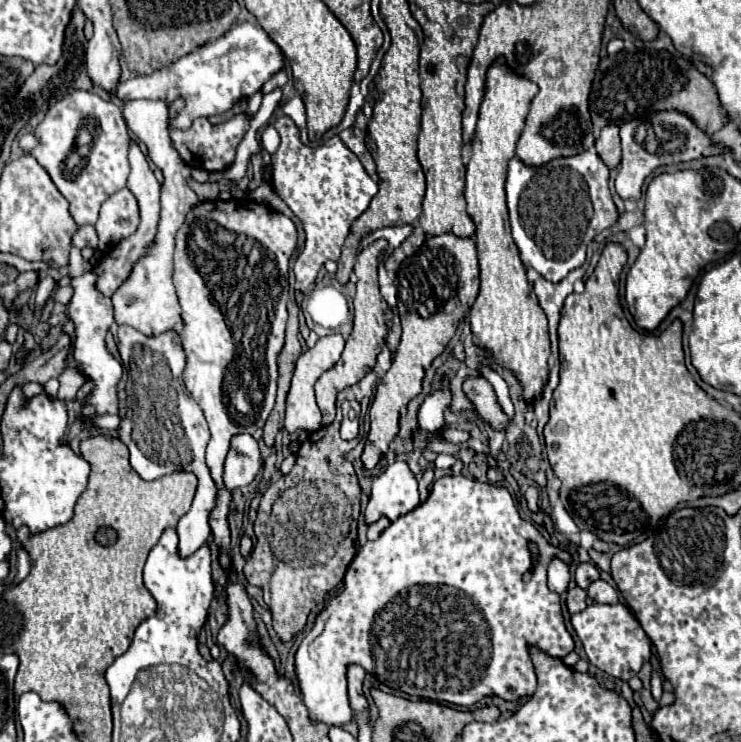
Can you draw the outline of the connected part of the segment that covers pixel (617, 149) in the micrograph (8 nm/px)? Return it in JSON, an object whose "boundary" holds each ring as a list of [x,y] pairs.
{"boundary":[[[605,126],[601,130],[599,138],[595,140],[595,152],[609,168],[615,168],[621,162],[621,142],[617,126]]]}

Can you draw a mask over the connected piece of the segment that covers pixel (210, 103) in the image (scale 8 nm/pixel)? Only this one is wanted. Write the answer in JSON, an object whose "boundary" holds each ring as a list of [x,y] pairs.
{"boundary":[[[237,22],[233,24],[221,38],[203,44],[201,48],[177,58],[175,62],[155,70],[149,76],[135,76],[127,82],[121,82],[117,88],[119,100],[133,100],[133,98],[149,98],[149,100],[163,100],[167,106],[173,100],[181,98],[185,104],[181,112],[173,118],[169,116],[169,128],[187,130],[191,122],[199,116],[215,116],[223,114],[233,108],[235,102],[241,98],[253,96],[273,74],[285,68],[285,54],[283,50],[267,36],[267,32],[253,22]]]}

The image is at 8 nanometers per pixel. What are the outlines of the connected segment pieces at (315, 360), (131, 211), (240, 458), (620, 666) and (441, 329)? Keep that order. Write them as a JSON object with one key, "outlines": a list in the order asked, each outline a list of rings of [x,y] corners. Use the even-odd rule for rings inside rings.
{"outlines":[[[[329,334],[325,338],[319,338],[319,342],[309,348],[307,352],[303,352],[297,360],[297,366],[295,366],[295,374],[293,374],[293,382],[291,382],[291,390],[289,390],[289,396],[287,396],[287,414],[285,414],[285,424],[283,428],[293,434],[293,432],[301,432],[301,430],[317,430],[321,426],[321,410],[315,402],[315,392],[313,392],[313,384],[319,380],[319,376],[333,368],[339,358],[341,358],[341,352],[345,348],[345,340],[341,334]]],[[[121,188],[111,194],[99,212],[99,220],[95,222],[95,230],[99,234],[99,250],[109,250],[111,244],[117,244],[125,234],[133,234],[139,222],[137,200],[133,198],[129,188]]],[[[251,434],[233,436],[231,448],[225,460],[223,486],[227,490],[249,486],[257,478],[261,468],[263,468],[263,458],[261,458],[257,440]]],[[[591,604],[583,612],[573,614],[571,618],[577,636],[581,638],[589,662],[607,672],[613,678],[629,680],[637,676],[643,662],[651,658],[651,642],[643,628],[639,626],[637,618],[625,604],[605,606],[605,604]],[[609,660],[609,662],[607,662]]],[[[455,234],[433,236],[425,240],[417,252],[401,262],[397,270],[397,308],[401,316],[403,336],[397,348],[397,356],[387,374],[381,378],[371,404],[371,430],[361,456],[365,468],[373,470],[379,464],[381,456],[389,452],[389,444],[399,432],[401,414],[405,412],[407,404],[417,394],[421,394],[425,370],[439,354],[443,354],[445,346],[457,330],[455,320],[463,316],[463,306],[465,310],[471,308],[477,292],[479,264],[475,242],[471,238],[459,238]],[[419,312],[427,312],[427,316]]]]}

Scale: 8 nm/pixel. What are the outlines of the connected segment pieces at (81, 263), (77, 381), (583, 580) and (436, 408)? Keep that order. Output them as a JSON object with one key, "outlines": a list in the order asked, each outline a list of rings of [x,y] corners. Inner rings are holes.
{"outlines":[[[[71,248],[69,272],[67,272],[67,276],[69,276],[69,278],[77,278],[77,276],[81,276],[81,274],[85,274],[85,272],[89,272],[89,270],[91,270],[91,262],[81,256],[81,250],[79,250],[79,248]]],[[[65,368],[61,374],[59,374],[59,400],[63,402],[69,402],[75,398],[77,390],[83,386],[85,378],[81,378],[81,372],[77,368]]],[[[587,562],[587,564],[579,564],[575,570],[575,580],[581,588],[589,588],[591,582],[595,582],[599,578],[599,570],[595,564]]],[[[445,382],[439,390],[431,392],[421,410],[419,410],[419,424],[421,428],[433,432],[433,430],[439,430],[445,426],[445,418],[443,418],[443,412],[445,412],[445,406],[449,404],[451,400],[451,390],[449,390],[449,382]]]]}

